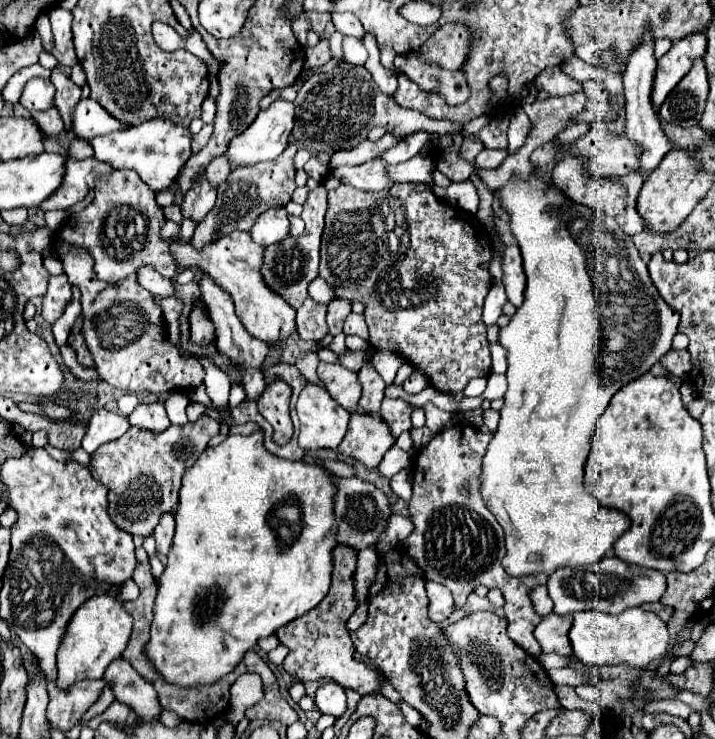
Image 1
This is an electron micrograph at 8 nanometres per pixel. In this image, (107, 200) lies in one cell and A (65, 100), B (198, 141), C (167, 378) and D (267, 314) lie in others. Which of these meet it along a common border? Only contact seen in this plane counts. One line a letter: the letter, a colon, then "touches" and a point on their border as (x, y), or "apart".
A: apart
B: apart
C: touches (92, 263)
D: touches (170, 244)

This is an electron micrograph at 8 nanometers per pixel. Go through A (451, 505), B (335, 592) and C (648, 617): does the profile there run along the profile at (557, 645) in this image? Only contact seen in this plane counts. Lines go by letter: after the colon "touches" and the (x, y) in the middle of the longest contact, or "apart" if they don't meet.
A: touches (536, 638)
B: apart
C: touches (568, 634)

